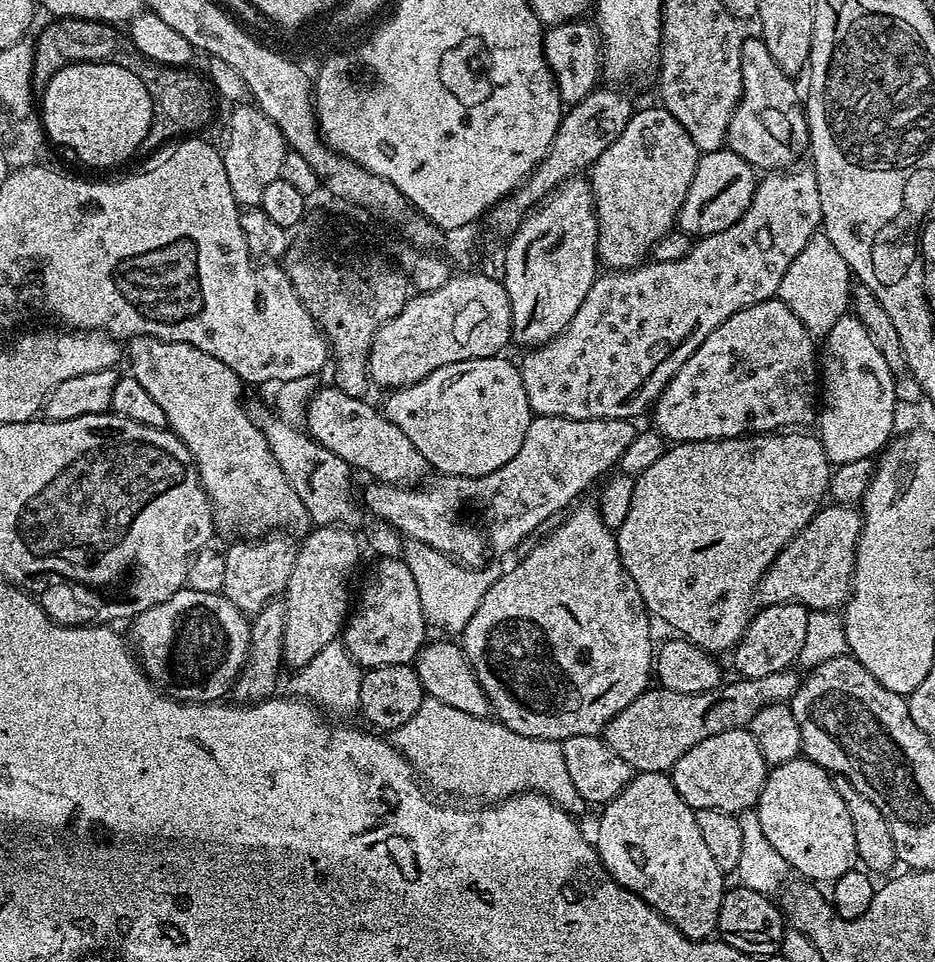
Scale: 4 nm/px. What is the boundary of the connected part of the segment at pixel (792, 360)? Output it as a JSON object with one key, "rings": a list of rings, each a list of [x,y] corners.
{"rings":[[[779,298],[763,300],[757,304],[751,304],[748,308],[743,308],[733,312],[722,326],[718,326],[681,368],[677,368],[674,378],[670,378],[668,385],[662,390],[662,394],[656,399],[654,407],[651,409],[650,417],[654,423],[655,431],[659,432],[668,442],[683,442],[686,440],[725,440],[735,436],[747,436],[749,434],[759,434],[762,432],[779,432],[781,430],[804,430],[815,425],[818,420],[818,344],[817,341],[806,330],[802,321],[784,305]]]}

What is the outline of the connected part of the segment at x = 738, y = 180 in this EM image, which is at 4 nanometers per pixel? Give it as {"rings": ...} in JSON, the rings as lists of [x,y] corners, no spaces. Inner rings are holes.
{"rings":[[[731,150],[703,153],[696,167],[694,182],[690,182],[686,202],[682,202],[678,221],[679,231],[687,232],[693,238],[699,238],[718,234],[734,226],[734,222],[738,222],[738,218],[746,214],[756,193],[757,183],[758,176],[752,165],[747,164],[738,153]]]}

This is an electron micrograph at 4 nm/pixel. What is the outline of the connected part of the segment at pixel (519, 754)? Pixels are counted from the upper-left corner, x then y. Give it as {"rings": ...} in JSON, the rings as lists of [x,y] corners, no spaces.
{"rings":[[[426,698],[422,706],[418,706],[414,718],[402,726],[391,729],[390,742],[412,765],[412,771],[431,791],[453,792],[453,797],[468,798],[464,796],[481,796],[484,802],[505,800],[507,796],[516,796],[520,792],[543,792],[553,802],[566,809],[571,816],[583,817],[584,811],[590,806],[578,794],[574,781],[566,771],[566,758],[562,758],[562,743],[558,740],[539,740],[530,738],[526,734],[518,734],[506,725],[493,722],[483,716],[471,716],[463,710],[454,710],[454,706],[446,706],[446,702],[438,702]]]}

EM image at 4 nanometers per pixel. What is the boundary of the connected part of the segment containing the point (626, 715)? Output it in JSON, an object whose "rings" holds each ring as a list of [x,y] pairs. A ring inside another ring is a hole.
{"rings":[[[783,668],[780,672],[766,674],[766,678],[736,678],[733,684],[725,682],[714,690],[698,694],[678,694],[678,690],[650,686],[638,694],[626,710],[610,718],[602,738],[614,754],[622,754],[622,758],[630,762],[633,773],[671,773],[674,762],[678,762],[690,746],[698,746],[698,742],[726,730],[748,728],[766,706],[791,701],[800,688],[801,679],[799,671]]]}

